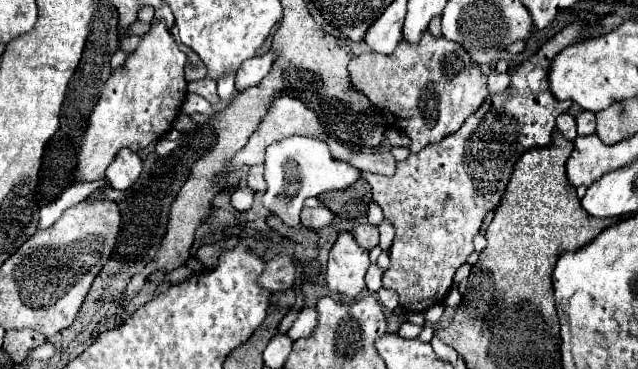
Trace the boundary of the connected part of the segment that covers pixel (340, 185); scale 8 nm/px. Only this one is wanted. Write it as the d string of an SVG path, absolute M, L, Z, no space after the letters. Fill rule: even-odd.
M288 137L284 141L270 145L266 149L264 169L268 189L262 197L262 203L270 213L278 215L288 227L300 225L298 217L308 197L318 197L320 193L328 193L334 189L346 189L360 179L358 169L344 161L332 159L328 145L324 141L316 141L310 137Z

